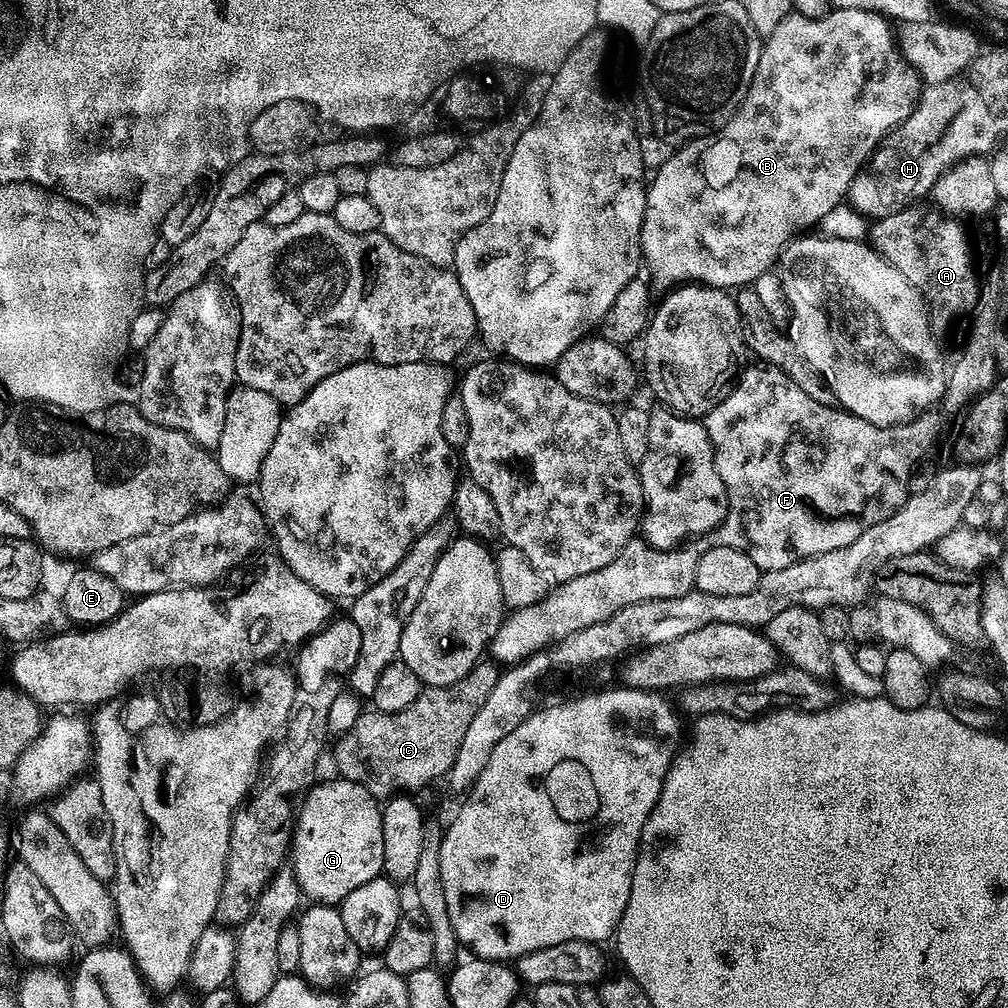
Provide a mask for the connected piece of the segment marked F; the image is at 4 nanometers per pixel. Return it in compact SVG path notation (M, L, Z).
M771 366L756 367L760 368L745 367L739 373L731 391L721 399L719 404L713 406L702 420L712 443L712 461L718 470L718 478L722 478L728 491L728 517L721 522L719 528L715 529L714 534L707 537L709 540L706 540L706 544L710 548L719 544L734 546L738 550L750 554L750 558L754 558L761 573L766 573L770 570L782 570L782 566L790 566L794 562L818 554L826 554L830 550L838 550L842 546L850 546L850 542L854 542L854 538L858 538L858 534L870 530L870 526L878 526L878 522L886 522L886 518L890 518L890 514L894 514L908 501L910 495L908 483L911 480L913 483L914 473L921 463L919 460L935 446L936 439L940 436L940 416L936 413L938 411L929 410L922 413L921 416L914 417L907 424L895 424L889 428L874 426L870 422L844 411L839 406L832 407L814 401L810 398L810 394L806 394L806 390L802 390L802 386L793 382L791 376L782 369Z

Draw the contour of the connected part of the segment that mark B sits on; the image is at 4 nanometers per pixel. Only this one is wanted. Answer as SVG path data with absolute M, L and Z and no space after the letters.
M835 9L829 10L822 18L817 20L811 20L805 16L797 16L795 14L788 14L780 19L778 24L774 26L774 30L767 36L763 41L760 57L758 58L758 66L754 70L754 78L750 82L750 86L746 90L743 102L740 103L740 107L736 109L736 113L730 117L726 123L720 128L720 131L707 136L697 136L695 140L689 140L683 146L677 147L672 153L670 162L666 162L661 168L655 169L653 178L651 177L650 183L647 185L646 191L648 197L646 198L646 210L644 211L644 221L640 227L640 250L642 253L643 263L652 271L650 280L653 285L656 284L663 290L671 289L673 286L683 286L689 282L695 282L697 284L707 284L709 288L722 288L725 290L739 290L745 286L752 286L757 278L766 274L767 272L773 271L774 265L779 261L780 253L784 251L784 247L796 239L797 236L807 233L815 226L819 220L824 220L836 207L839 206L840 200L842 201L848 195L848 187L852 184L852 179L856 177L859 172L865 167L866 161L871 157L872 153L876 151L878 145L893 131L892 128L895 126L903 125L904 121L907 120L908 116L915 108L918 107L918 101L920 93L922 91L922 79L919 73L904 60L903 54L897 47L897 39L894 37L893 29L888 29L889 21L884 16L876 12L867 12L866 10L860 9Z

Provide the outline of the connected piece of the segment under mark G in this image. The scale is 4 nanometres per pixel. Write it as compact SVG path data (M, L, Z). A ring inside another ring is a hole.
M343 778L335 779L321 779L304 793L294 816L290 841L290 872L295 876L301 893L307 899L309 896L309 901L333 906L339 905L340 901L346 898L346 894L350 894L350 890L358 890L358 886L370 882L384 871L381 801L358 782L350 782Z

